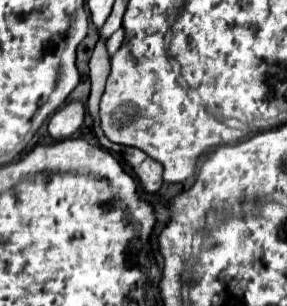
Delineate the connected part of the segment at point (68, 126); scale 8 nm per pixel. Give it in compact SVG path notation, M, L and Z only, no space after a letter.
M78 100L68 102L64 108L60 108L48 124L48 134L56 140L68 138L72 136L82 124L84 124L84 116L86 116L86 106Z

